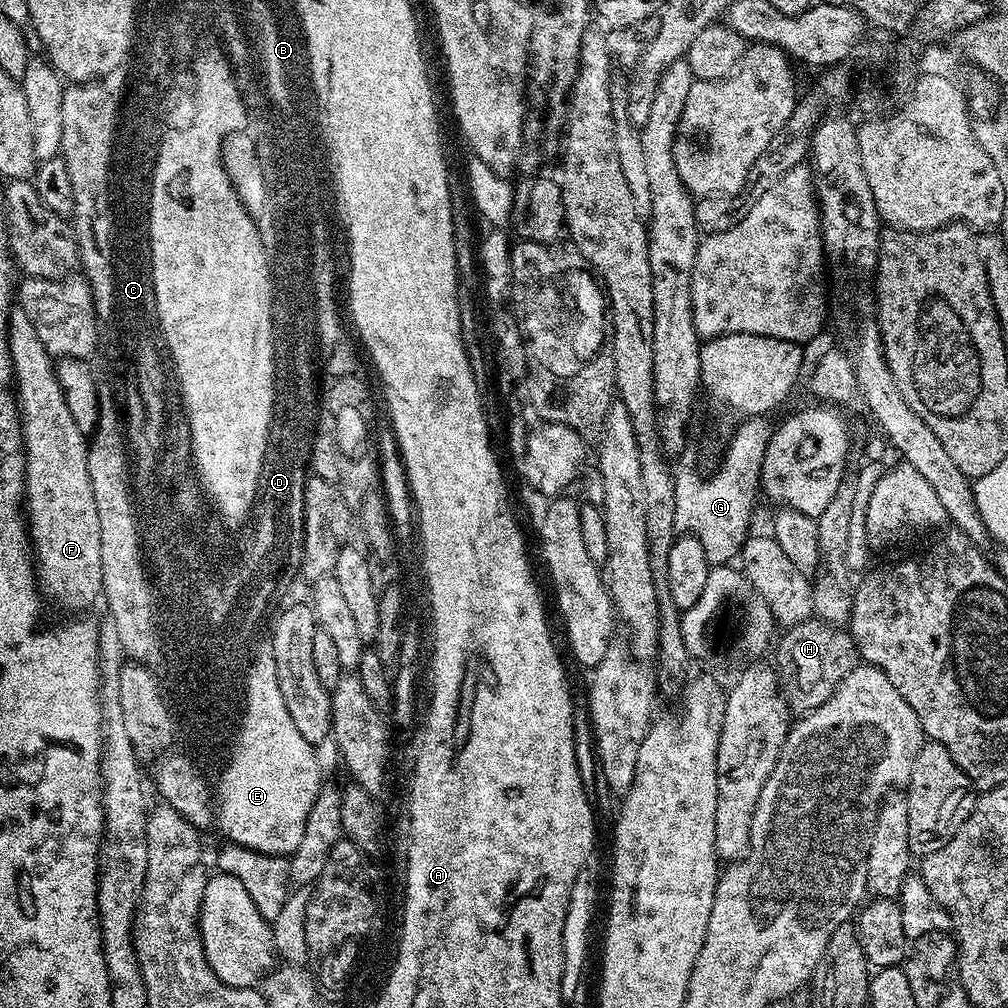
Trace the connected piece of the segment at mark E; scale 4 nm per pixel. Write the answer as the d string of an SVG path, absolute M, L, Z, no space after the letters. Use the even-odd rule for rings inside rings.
M266 656L261 657L259 664L253 668L247 718L248 720L242 721L239 745L231 768L228 768L228 773L224 776L224 828L219 831L219 835L235 836L236 840L262 848L263 855L288 858L298 850L299 843L302 842L306 820L320 792L322 780L320 764L316 761L317 749L306 742L306 738L302 738L302 733L294 727L294 721L286 710L286 701L282 699L282 689L278 687L278 678L273 675L272 662Z

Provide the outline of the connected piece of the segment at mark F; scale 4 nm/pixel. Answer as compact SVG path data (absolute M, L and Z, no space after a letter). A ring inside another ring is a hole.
M18 306L13 307L12 313L8 315L8 349L12 359L12 374L14 377L14 396L18 401L20 415L22 417L22 431L24 433L24 455L26 463L24 465L24 503L26 505L26 523L28 525L28 535L34 549L34 563L39 587L43 595L48 596L56 604L61 604L64 608L76 612L79 608L88 608L102 592L102 534L99 532L98 509L95 505L94 491L90 482L90 473L87 469L87 452L90 444L86 439L86 433L78 430L78 422L74 422L74 417L70 414L70 406L66 406L66 398L62 398L62 386L58 386L56 369L53 357L48 355L46 346L38 338L38 330L34 330L34 322L30 322L27 316Z

